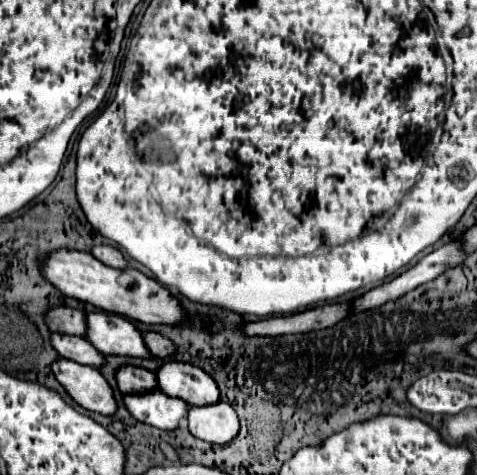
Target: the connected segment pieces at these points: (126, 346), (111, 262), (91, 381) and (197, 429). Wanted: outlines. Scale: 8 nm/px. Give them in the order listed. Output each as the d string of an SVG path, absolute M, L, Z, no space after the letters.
M86 312L86 334L102 354L122 354L148 358L144 342L140 340L140 330L124 316L110 312Z
M94 246L92 248L92 256L98 258L100 262L104 262L106 266L112 266L112 268L126 268L128 262L124 260L124 256L114 248L114 246Z
M58 358L52 362L52 372L56 380L66 388L66 392L82 408L100 414L116 412L116 400L112 396L112 388L94 366L84 366Z
M226 402L192 406L186 414L186 420L190 434L204 442L226 444L238 434L238 416Z

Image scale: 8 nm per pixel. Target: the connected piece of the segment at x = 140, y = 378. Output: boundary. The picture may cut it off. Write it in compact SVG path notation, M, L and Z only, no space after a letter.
M120 366L116 370L116 382L122 394L136 394L136 392L148 392L158 388L156 376L140 366Z

